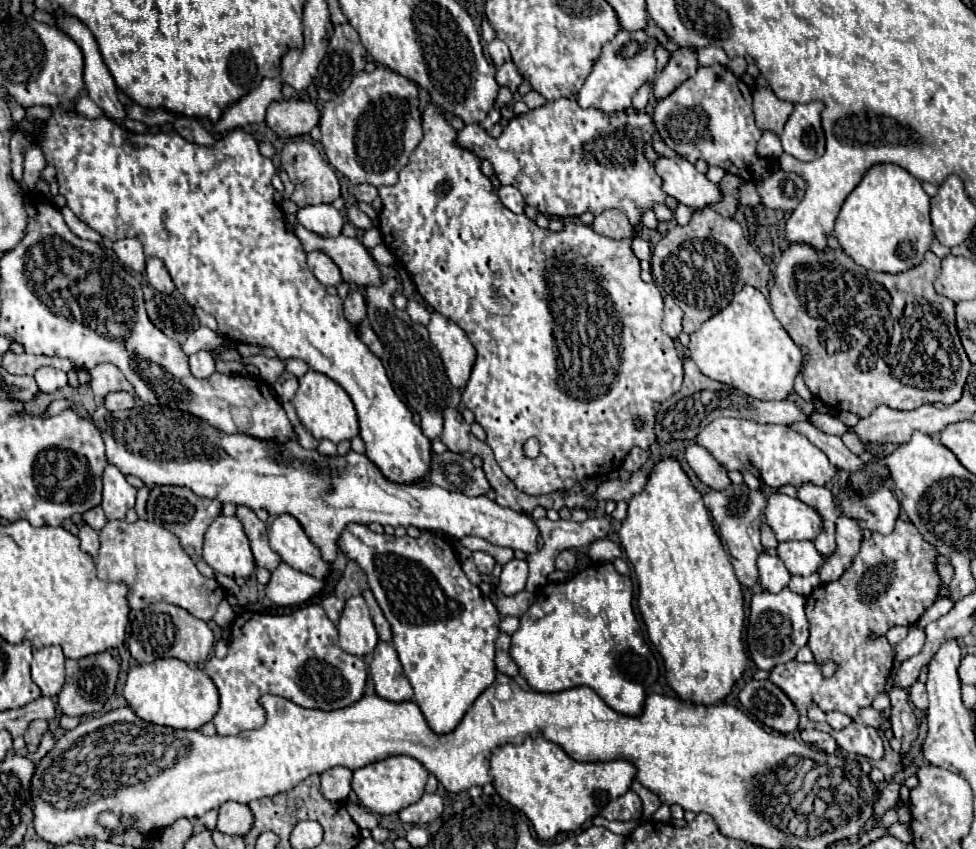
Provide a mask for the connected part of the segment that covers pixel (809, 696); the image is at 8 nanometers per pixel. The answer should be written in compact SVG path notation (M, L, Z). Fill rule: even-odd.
M898 520L896 528L892 534L882 536L882 534L872 534L868 540L862 540L860 552L858 556L854 556L852 566L834 582L822 584L818 586L810 598L806 600L806 616L810 620L810 640L808 646L814 654L816 660L834 660L838 664L838 672L832 678L824 678L818 670L816 664L778 664L778 668L770 670L770 680L792 700L792 704L796 706L798 714L800 714L800 724L798 728L816 728L822 732L828 732L842 750L864 756L868 760L880 760L884 756L884 746L882 746L882 738L880 732L876 728L868 728L864 724L858 724L858 712L860 708L872 706L872 700L876 694L882 694L886 690L886 680L894 668L894 648L888 644L886 640L886 632L892 626L910 626L914 624L922 612L926 608L930 608L940 592L940 576L936 572L936 560L938 552L934 546L930 546L922 534L916 530L916 526L912 522L904 522ZM876 632L878 638L870 640L868 634ZM816 702L824 712L844 712L848 714L854 724L842 728L842 730L832 730L828 722L812 722L806 712L808 712L808 704Z

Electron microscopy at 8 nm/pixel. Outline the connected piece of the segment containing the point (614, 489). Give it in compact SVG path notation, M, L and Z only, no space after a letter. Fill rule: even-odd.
M644 470L634 472L628 480L604 480L598 484L598 488L592 494L592 500L630 500L634 494L642 492L644 484L646 484L648 474Z

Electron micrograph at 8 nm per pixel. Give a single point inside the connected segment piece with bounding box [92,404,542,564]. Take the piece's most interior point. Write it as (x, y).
(326, 493)

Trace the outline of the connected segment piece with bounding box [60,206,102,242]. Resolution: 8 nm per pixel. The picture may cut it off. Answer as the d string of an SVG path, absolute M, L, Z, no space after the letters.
M68 206L60 208L60 212L62 212L62 216L64 216L66 224L70 226L70 230L72 230L76 236L86 238L86 240L92 240L92 242L100 242L100 240L102 240L102 236L100 236L98 232L94 232L94 230L92 230L88 224L80 222L80 220L74 216L74 212L72 212Z

